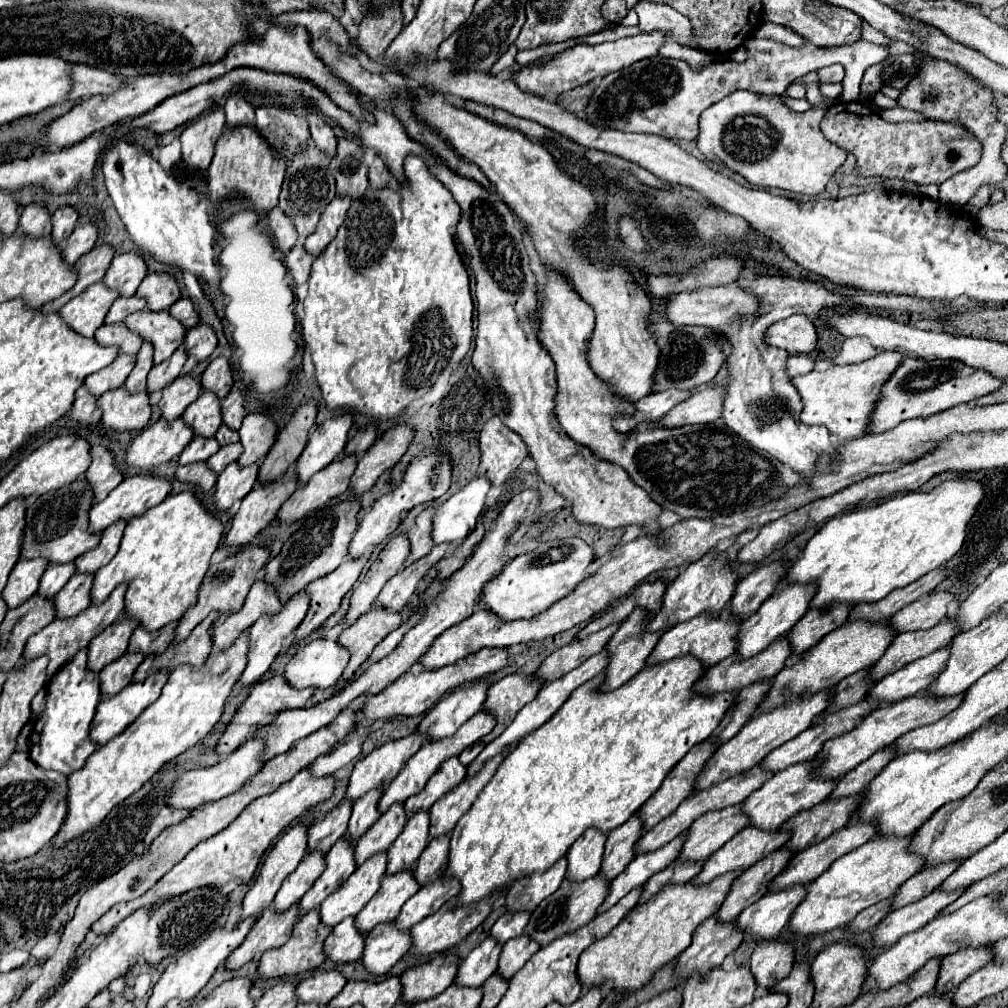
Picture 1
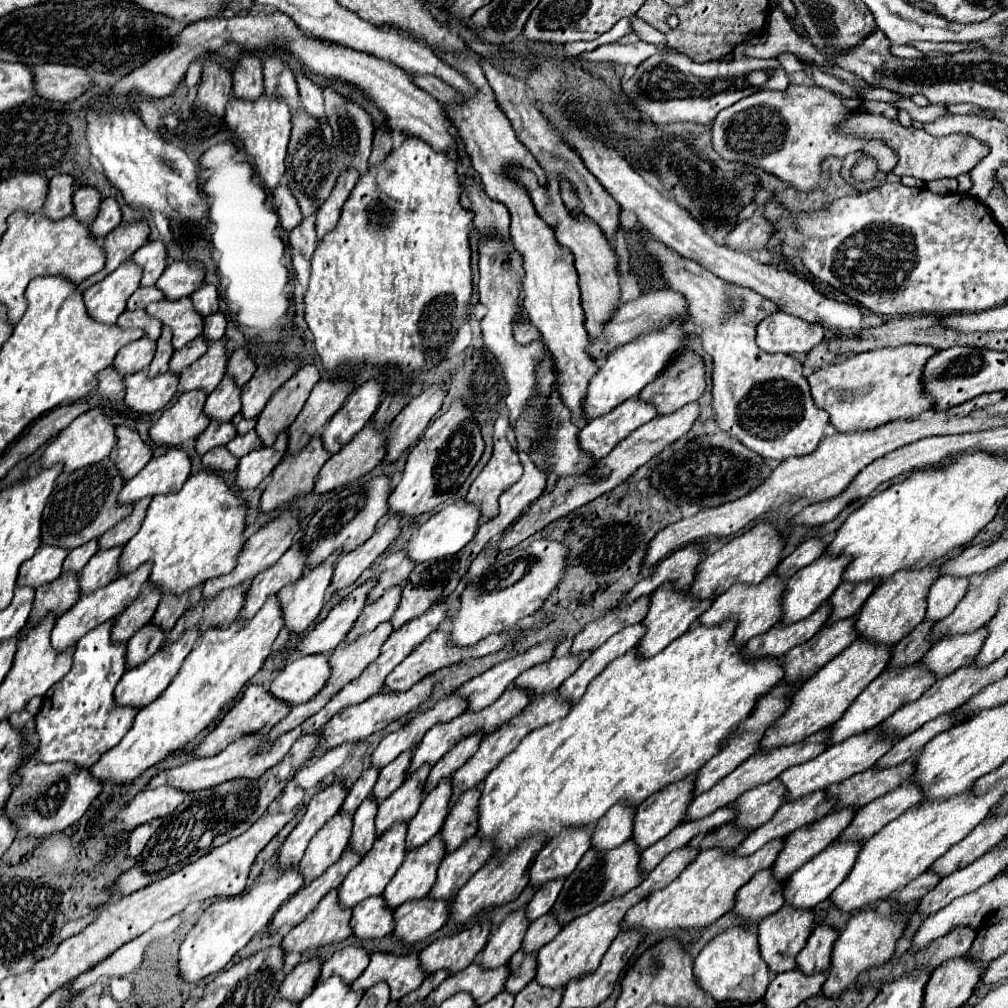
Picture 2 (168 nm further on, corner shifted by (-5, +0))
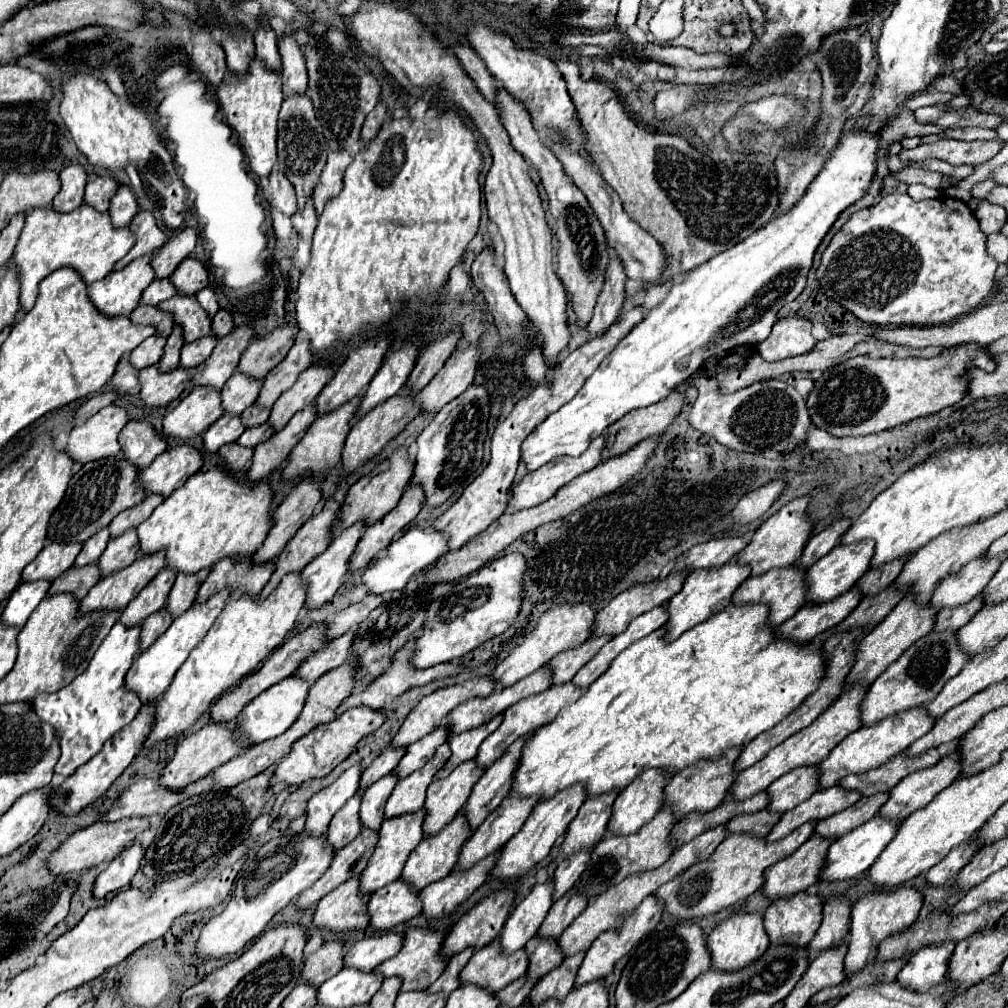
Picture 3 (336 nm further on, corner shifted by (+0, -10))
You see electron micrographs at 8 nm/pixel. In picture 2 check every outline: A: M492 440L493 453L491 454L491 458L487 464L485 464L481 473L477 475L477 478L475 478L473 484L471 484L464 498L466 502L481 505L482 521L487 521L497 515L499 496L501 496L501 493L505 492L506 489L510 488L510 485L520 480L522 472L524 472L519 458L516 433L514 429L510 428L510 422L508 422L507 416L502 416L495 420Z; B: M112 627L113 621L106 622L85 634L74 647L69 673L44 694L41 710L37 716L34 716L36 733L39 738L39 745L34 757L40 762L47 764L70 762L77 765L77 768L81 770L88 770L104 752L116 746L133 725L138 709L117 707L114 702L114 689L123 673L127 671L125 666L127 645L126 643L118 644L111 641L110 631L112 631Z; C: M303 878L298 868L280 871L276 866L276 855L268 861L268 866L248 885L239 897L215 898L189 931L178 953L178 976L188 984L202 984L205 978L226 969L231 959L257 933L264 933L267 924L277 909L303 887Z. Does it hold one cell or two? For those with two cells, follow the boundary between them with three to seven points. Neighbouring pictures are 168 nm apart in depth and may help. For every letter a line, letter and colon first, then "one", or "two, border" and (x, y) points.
A: one
B: one
C: one

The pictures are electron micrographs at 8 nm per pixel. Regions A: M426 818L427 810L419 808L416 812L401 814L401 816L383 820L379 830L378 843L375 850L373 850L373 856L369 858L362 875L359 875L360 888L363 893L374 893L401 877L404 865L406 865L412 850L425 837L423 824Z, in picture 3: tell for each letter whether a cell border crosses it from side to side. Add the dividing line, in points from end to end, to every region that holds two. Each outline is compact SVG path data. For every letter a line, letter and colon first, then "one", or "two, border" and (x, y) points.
A: one

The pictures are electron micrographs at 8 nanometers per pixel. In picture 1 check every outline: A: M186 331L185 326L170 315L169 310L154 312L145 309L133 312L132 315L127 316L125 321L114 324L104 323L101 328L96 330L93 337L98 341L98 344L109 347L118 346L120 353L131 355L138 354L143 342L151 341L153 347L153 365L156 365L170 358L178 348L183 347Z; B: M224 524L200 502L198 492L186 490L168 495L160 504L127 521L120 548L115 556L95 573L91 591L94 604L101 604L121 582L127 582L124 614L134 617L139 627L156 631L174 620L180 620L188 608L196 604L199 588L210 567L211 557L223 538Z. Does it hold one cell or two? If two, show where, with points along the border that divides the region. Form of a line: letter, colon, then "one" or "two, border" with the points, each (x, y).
A: two, border (125, 321), (124, 323), (129, 328), (136, 331), (145, 340)
B: one

